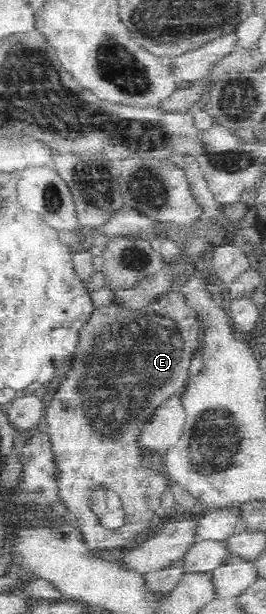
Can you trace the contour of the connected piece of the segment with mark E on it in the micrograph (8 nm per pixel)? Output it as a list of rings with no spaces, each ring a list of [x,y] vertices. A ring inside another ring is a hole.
[[[173,288],[161,294],[149,306],[127,307],[113,298],[109,306],[95,309],[79,331],[79,340],[65,380],[57,386],[49,406],[43,410],[45,427],[55,451],[55,462],[59,462],[61,471],[61,502],[72,516],[72,522],[81,529],[83,539],[91,549],[111,550],[119,546],[126,549],[133,545],[131,540],[145,537],[145,530],[155,524],[154,512],[160,506],[161,497],[169,483],[167,477],[155,469],[143,448],[138,446],[136,436],[145,420],[151,418],[165,398],[171,394],[182,394],[189,378],[190,361],[201,348],[201,328],[197,323],[197,314],[186,301],[184,294]],[[99,485],[114,490],[121,497],[126,520],[115,532],[101,528],[90,511],[88,494]]]

